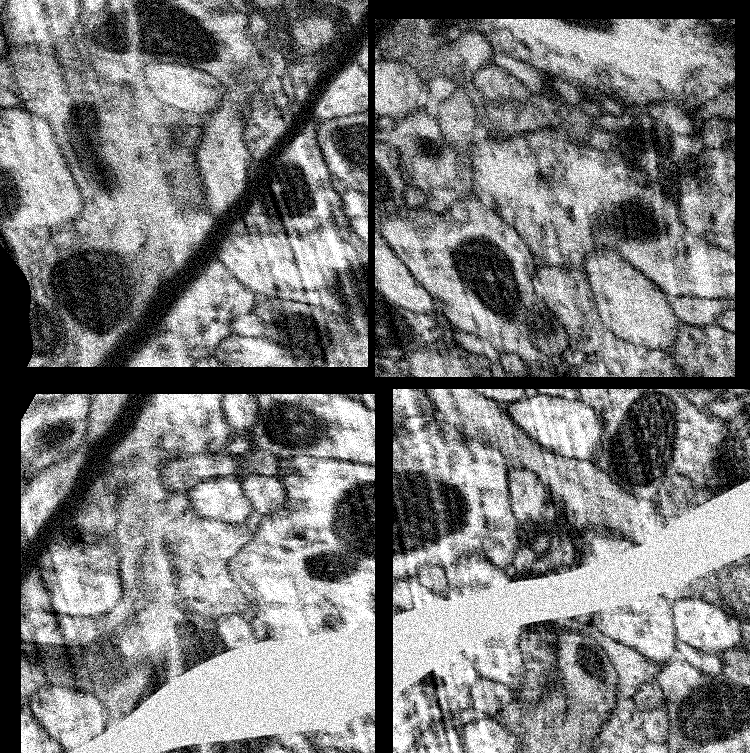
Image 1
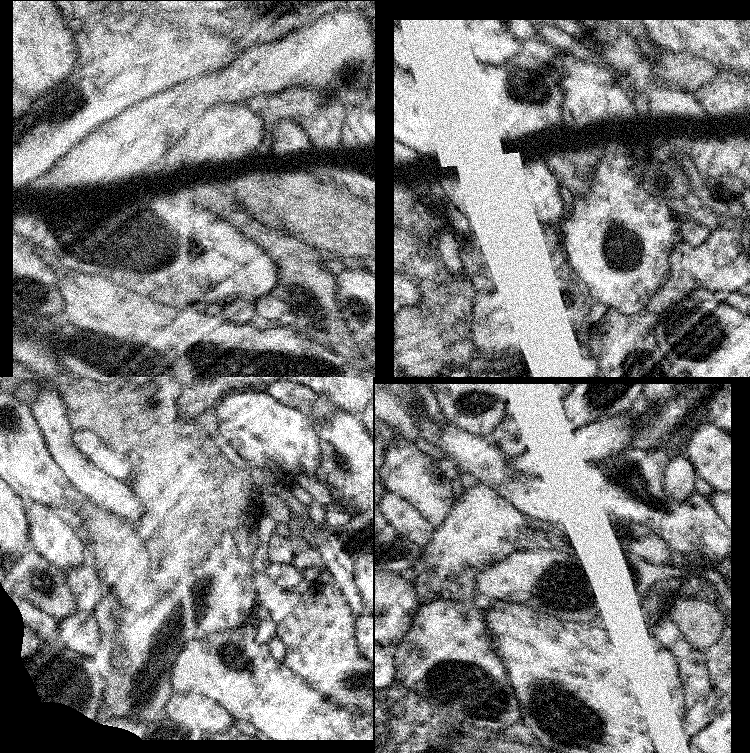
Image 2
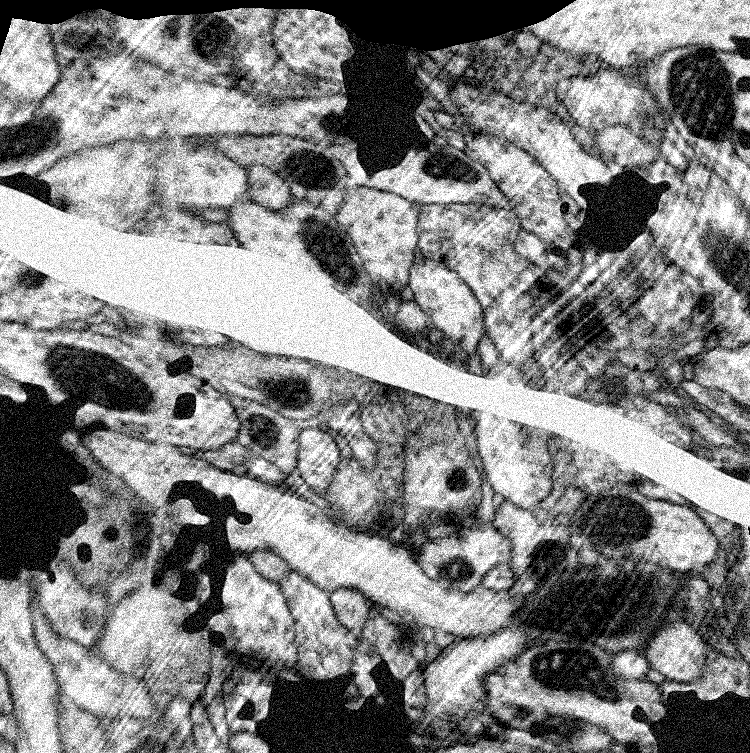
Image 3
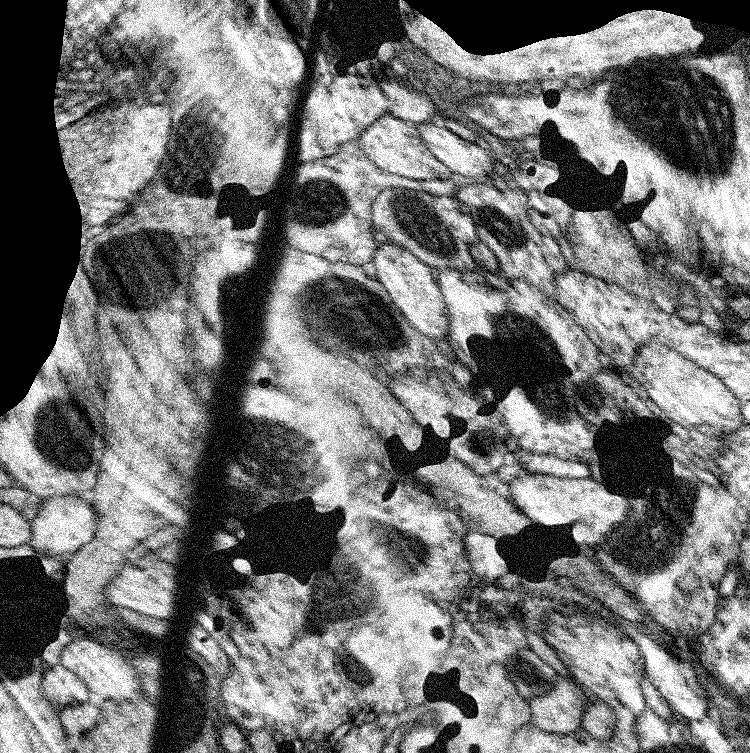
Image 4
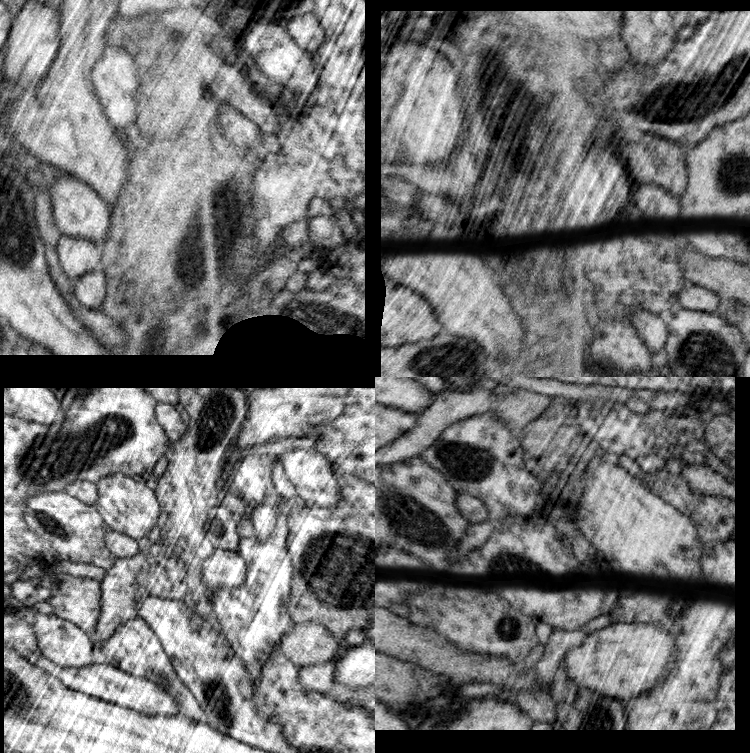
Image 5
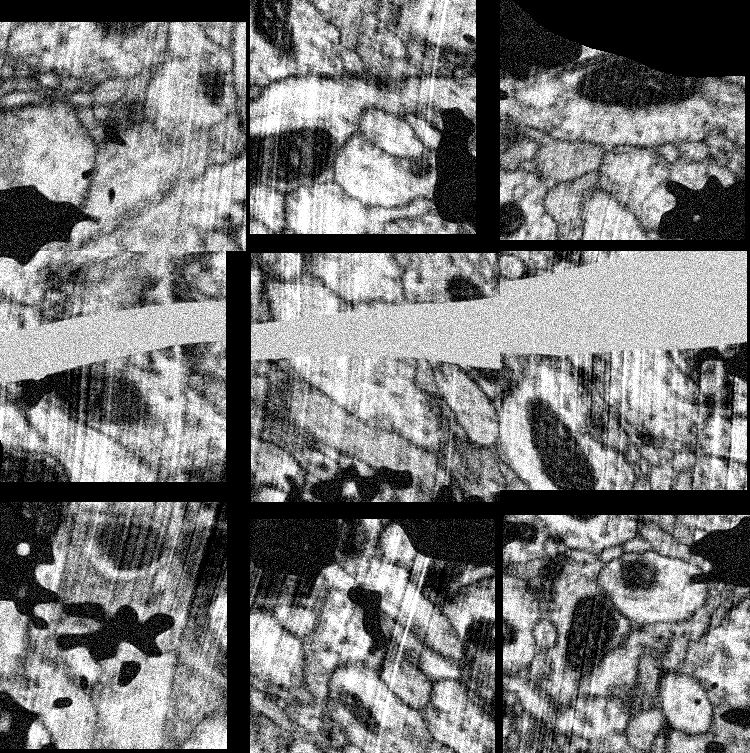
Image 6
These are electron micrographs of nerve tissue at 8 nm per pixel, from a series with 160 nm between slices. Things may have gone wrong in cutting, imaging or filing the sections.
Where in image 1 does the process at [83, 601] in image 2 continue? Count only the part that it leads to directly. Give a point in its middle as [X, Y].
[29, 749]

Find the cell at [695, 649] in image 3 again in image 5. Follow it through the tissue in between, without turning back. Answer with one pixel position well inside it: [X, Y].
[319, 483]

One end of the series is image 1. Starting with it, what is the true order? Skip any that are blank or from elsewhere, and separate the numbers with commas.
1, 4, 5, 6, 2, 3

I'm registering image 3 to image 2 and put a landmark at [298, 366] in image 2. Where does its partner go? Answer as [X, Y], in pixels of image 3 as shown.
[261, 517]

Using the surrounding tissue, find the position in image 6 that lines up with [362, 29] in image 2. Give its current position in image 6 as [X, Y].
[319, 115]

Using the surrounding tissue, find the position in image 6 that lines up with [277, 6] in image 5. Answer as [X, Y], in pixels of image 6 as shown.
[269, 585]

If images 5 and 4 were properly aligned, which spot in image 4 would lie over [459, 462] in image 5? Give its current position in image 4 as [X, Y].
[497, 223]

